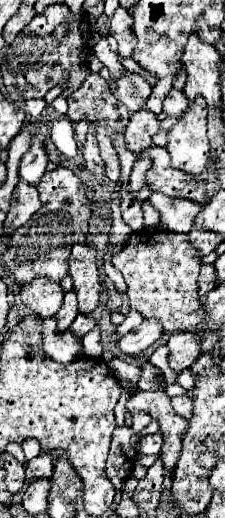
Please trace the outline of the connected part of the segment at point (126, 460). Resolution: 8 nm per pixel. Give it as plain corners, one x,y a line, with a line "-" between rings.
126,424
118,426
114,432
114,448
110,450
110,456
108,456
108,474
114,476
110,480
118,492
118,498
122,492
122,484
132,474
134,460
136,460
136,446
138,446
140,438
142,438
142,434
134,432

